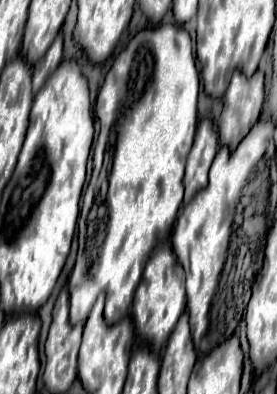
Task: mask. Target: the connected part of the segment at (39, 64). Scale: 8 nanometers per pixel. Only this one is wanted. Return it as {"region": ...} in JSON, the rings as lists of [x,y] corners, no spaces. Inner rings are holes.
{"region":[[[62,31],[58,33],[58,37],[50,45],[50,49],[46,51],[42,61],[36,61],[36,65],[34,65],[34,93],[42,87],[46,77],[56,69],[60,59],[62,59]]]}

